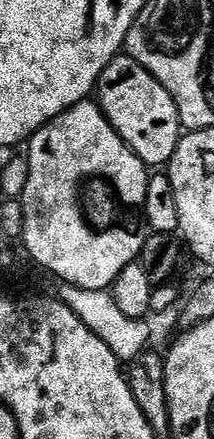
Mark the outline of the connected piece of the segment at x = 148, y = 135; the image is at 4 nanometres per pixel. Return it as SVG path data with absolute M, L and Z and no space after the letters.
M120 54L105 66L97 85L97 103L134 156L145 166L170 165L181 139L179 111L165 86L132 56Z

